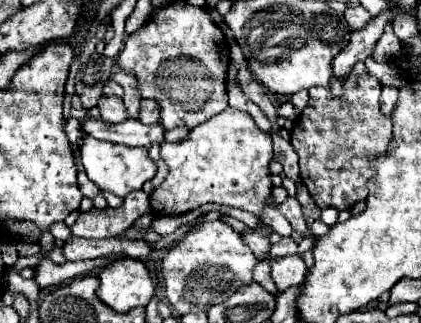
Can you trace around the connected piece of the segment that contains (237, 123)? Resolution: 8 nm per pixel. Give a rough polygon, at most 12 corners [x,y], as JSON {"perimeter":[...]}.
{"perimeter":[[228,106],[162,142],[170,172],[156,216],[208,202],[256,216],[278,208],[306,228],[300,202],[270,202],[272,136]]}

